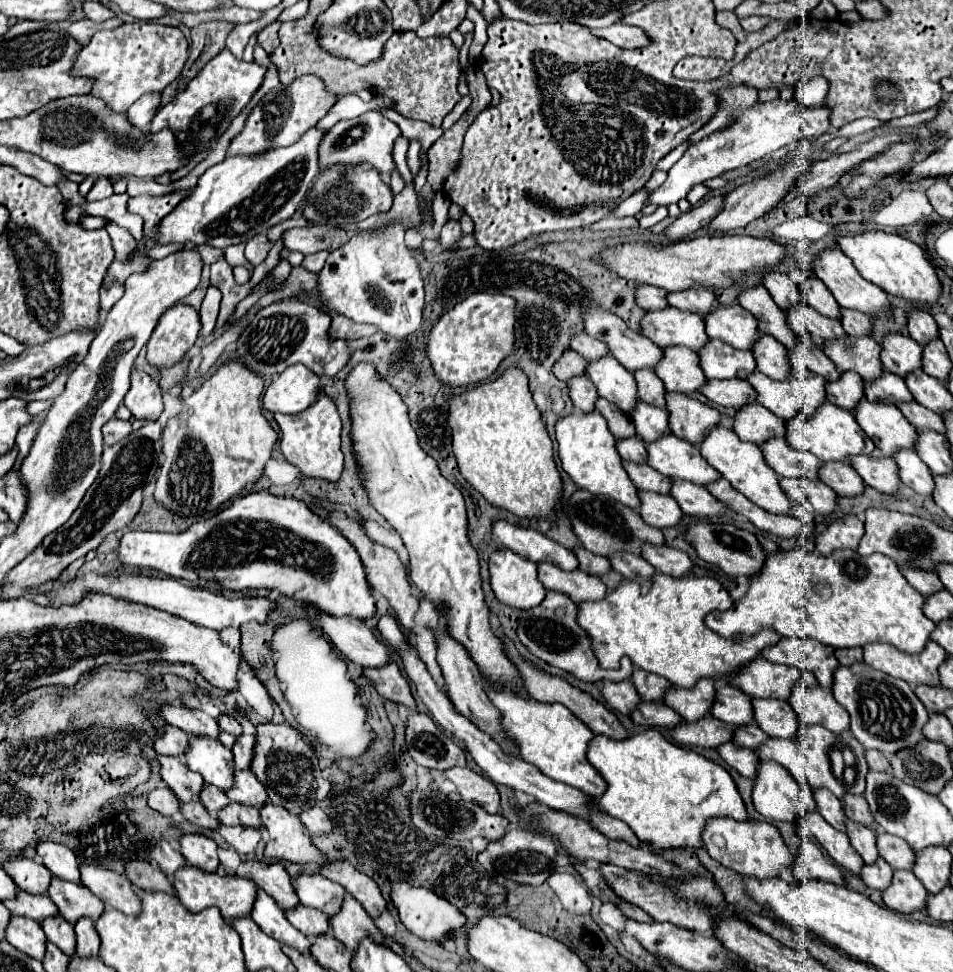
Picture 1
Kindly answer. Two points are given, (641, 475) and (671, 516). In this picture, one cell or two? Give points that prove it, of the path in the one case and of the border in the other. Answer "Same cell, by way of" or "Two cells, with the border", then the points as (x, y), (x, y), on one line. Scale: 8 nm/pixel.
Two cells, with the border (639, 490), (653, 491), (654, 493), (662, 495), (670, 494)

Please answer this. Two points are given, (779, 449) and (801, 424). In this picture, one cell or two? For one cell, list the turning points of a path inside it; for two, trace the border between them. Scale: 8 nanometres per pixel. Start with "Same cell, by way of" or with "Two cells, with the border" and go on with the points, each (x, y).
Two cells, with the border (784, 438), (792, 447), (802, 451), (809, 451), (823, 462)

